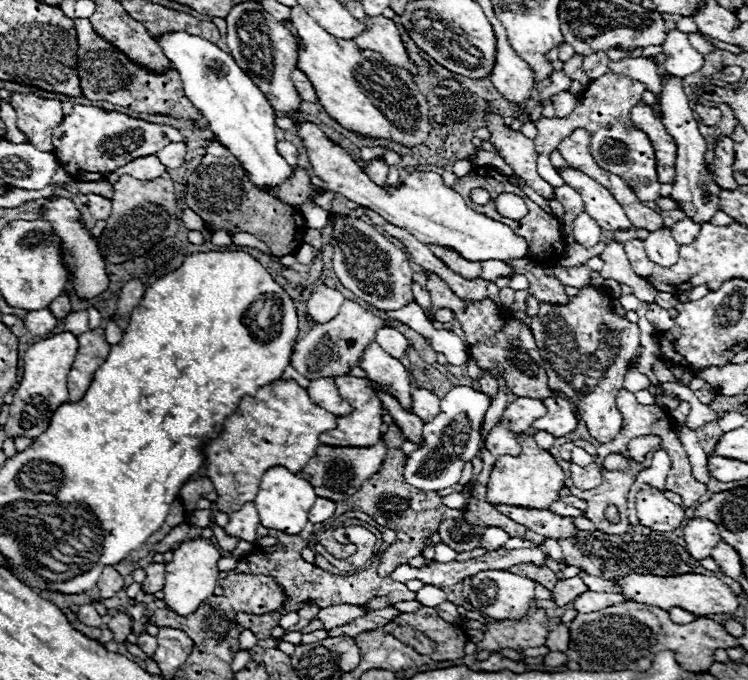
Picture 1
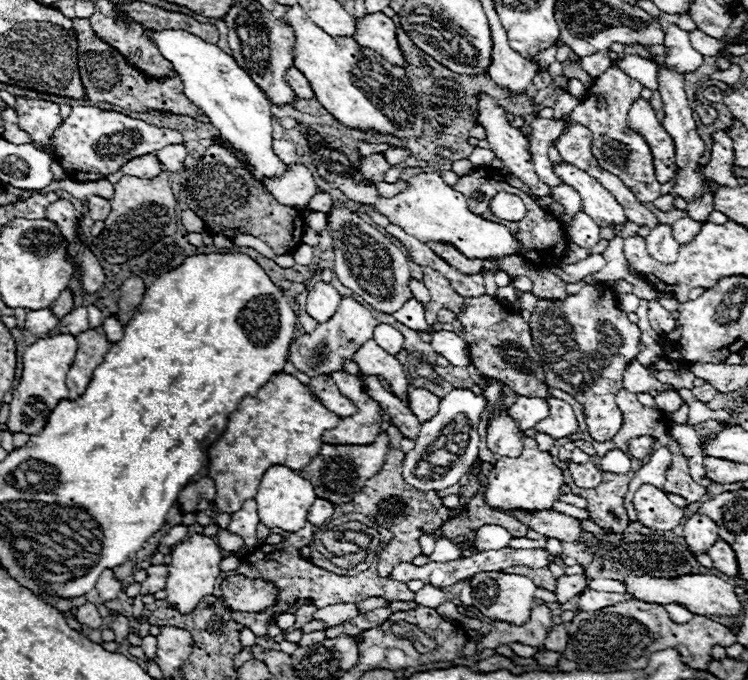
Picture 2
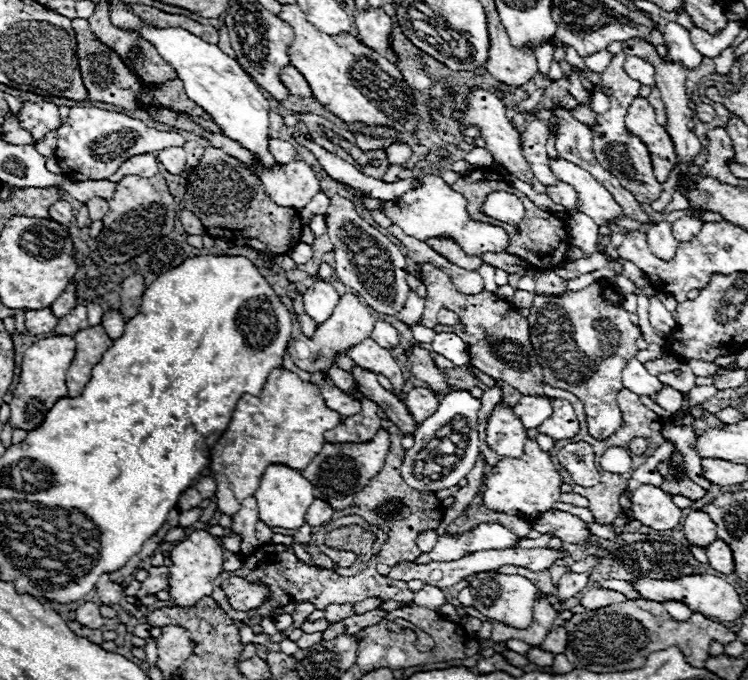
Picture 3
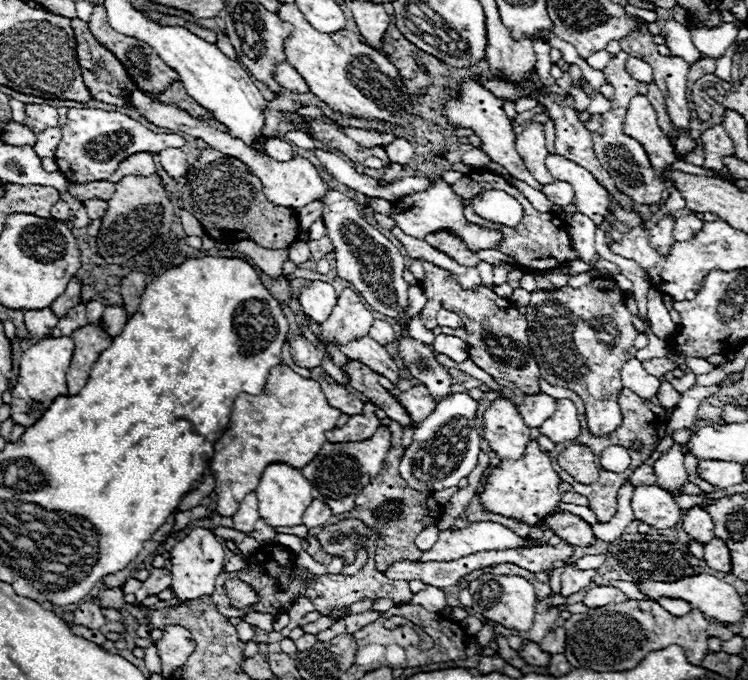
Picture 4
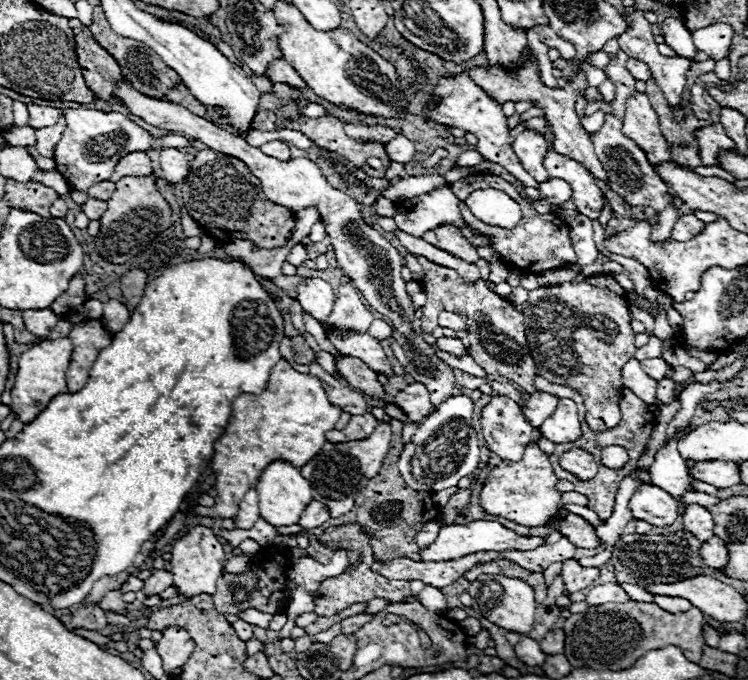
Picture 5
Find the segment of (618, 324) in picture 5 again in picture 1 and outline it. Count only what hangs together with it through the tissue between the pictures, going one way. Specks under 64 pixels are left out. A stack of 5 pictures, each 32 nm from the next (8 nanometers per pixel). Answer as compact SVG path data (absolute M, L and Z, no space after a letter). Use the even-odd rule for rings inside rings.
M584 288L578 296L570 298L568 306L550 306L540 304L538 318L530 322L530 330L538 342L538 350L542 350L542 358L546 358L548 384L552 390L562 392L574 404L578 404L576 416L586 422L588 432L598 442L610 442L622 430L622 414L616 406L616 396L624 388L624 376L630 366L634 354L640 352L640 330L638 324L628 322L626 318L618 318L612 310L612 298L606 288Z

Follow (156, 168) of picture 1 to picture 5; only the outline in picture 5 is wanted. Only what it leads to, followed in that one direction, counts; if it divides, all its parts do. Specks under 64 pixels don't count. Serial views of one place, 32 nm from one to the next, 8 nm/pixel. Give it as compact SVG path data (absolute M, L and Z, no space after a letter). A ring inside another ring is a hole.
M134 152L128 154L126 158L122 158L122 162L118 162L118 166L114 168L114 174L110 176L112 182L118 182L118 178L126 176L126 174L152 174L152 160L148 158L146 152Z

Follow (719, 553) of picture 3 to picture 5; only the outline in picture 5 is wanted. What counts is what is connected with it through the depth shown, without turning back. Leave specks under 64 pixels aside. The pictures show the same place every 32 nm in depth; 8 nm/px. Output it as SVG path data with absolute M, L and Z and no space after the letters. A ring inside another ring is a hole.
M714 536L714 538L710 538L710 542L702 544L700 556L702 556L704 564L710 568L724 570L728 566L728 548L718 536Z

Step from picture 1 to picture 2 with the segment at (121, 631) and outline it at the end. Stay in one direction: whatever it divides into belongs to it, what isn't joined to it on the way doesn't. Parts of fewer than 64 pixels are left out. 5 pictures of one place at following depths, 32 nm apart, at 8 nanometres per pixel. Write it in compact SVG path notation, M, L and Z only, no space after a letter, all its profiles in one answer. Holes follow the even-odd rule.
M116 616L116 618L112 620L110 628L112 628L112 632L116 634L116 638L120 638L122 642L124 642L124 640L126 640L126 636L130 634L130 626L128 626L128 618L124 618L124 616Z

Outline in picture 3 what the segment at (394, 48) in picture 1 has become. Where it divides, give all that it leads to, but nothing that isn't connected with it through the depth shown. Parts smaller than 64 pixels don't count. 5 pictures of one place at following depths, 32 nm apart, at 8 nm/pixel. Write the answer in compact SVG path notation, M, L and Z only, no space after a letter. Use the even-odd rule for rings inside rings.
M382 8L378 10L364 10L354 14L356 30L358 30L358 40L388 58L390 62L398 62L396 52L392 50L392 18L384 14Z

